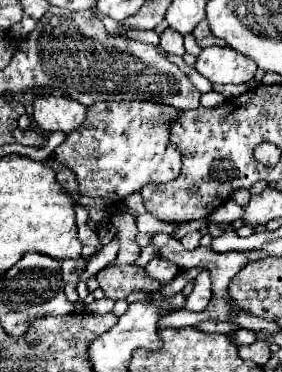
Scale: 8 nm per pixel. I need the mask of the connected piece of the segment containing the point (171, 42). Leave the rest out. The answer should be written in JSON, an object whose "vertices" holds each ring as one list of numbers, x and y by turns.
{"vertices":[[166,28,162,34,160,34,160,46,164,52,168,54,174,54,174,56,184,56,184,44,182,44,182,36,176,34,176,30,172,28]]}

